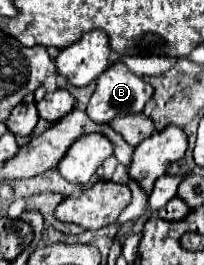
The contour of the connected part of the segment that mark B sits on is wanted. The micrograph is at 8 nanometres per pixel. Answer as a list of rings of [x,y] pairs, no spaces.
[[[115,62],[113,66],[109,66],[99,78],[97,78],[97,90],[89,100],[87,106],[87,114],[93,122],[99,124],[107,124],[111,122],[111,118],[117,116],[125,116],[125,114],[135,114],[141,112],[143,106],[149,102],[149,98],[153,96],[153,86],[149,82],[145,82],[143,78],[135,76],[123,62]]]

